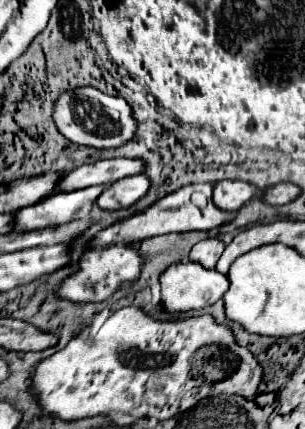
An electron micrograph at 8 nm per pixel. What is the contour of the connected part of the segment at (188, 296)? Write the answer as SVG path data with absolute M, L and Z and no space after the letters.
M178 262L166 268L166 272L160 276L162 282L162 306L168 312L186 312L186 310L200 310L204 306L214 304L220 300L228 288L228 278L220 274L218 270L202 268L198 262Z

